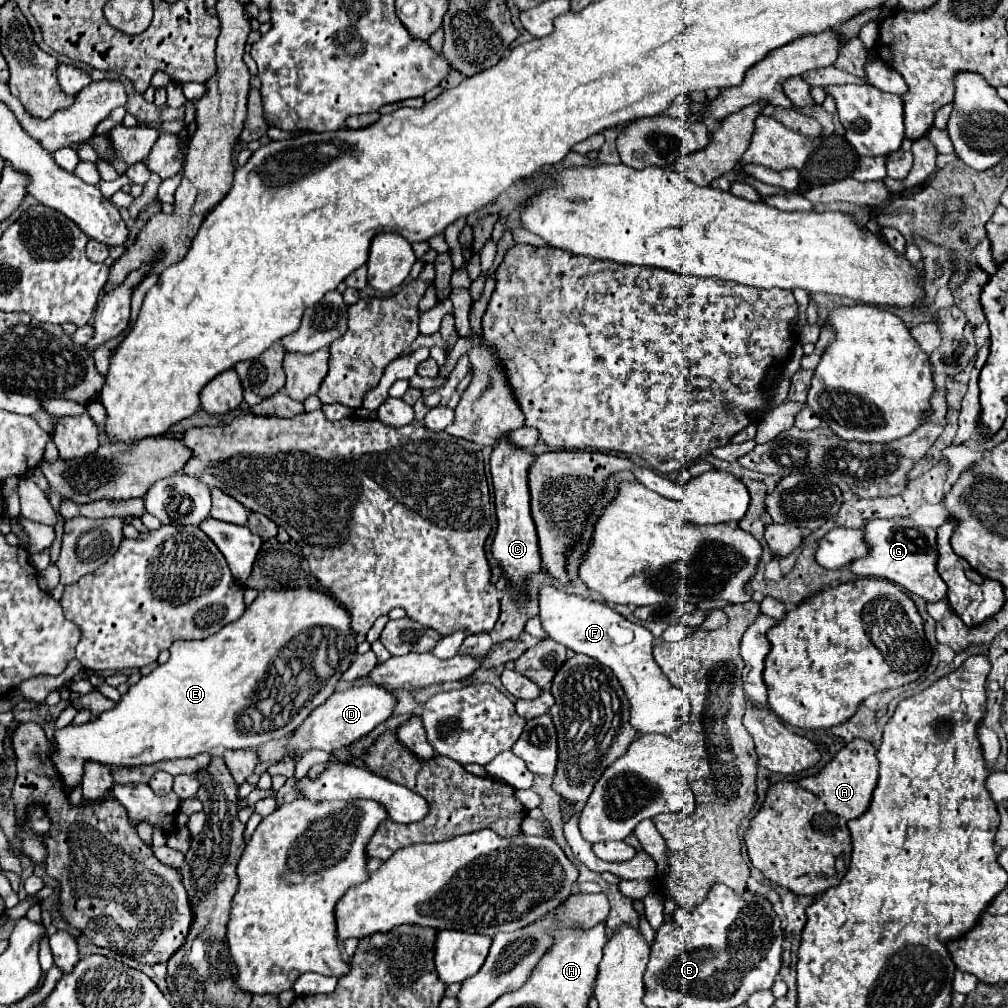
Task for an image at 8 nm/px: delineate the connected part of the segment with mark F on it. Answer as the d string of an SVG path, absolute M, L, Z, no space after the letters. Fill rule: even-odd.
M542 584L538 594L540 622L550 638L570 648L576 654L594 658L598 664L608 666L624 688L630 702L630 724L638 736L646 734L674 734L688 722L690 700L682 690L670 684L652 658L654 636L642 624L634 624L620 616L604 602L584 598L578 594L566 594L560 588Z

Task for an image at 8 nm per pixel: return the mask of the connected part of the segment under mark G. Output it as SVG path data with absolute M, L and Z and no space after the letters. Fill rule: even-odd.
M912 518L896 520L872 520L864 528L866 540L872 546L870 558L862 558L850 564L850 570L858 576L878 576L892 580L906 590L918 594L926 602L935 603L946 597L947 585L938 574L938 544L936 530L916 526Z

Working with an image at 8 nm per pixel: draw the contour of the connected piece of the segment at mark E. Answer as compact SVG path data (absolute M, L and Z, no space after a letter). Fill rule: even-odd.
M292 588L286 592L264 590L238 622L224 626L218 634L206 640L176 640L170 648L170 660L130 686L114 710L106 710L86 724L70 724L54 732L56 750L48 756L62 780L64 792L70 794L82 784L86 762L130 770L174 758L192 758L206 750L214 752L216 748L256 748L272 738L290 736L314 708L328 700L334 692L334 680L322 686L316 698L302 702L300 712L296 712L300 718L290 718L280 730L262 734L240 730L238 714L256 702L254 692L264 682L268 666L290 640L316 626L338 630L342 624L350 624L348 612L324 592L312 588Z

